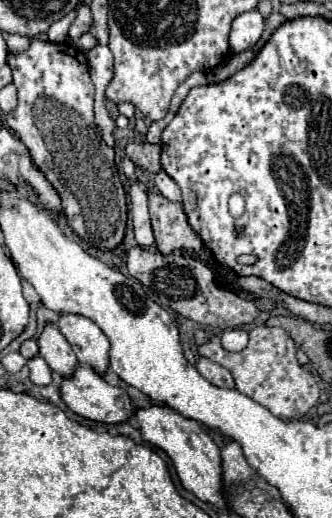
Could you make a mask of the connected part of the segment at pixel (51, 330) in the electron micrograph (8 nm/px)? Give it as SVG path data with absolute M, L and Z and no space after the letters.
M47 322L37 344L39 354L45 358L49 368L53 368L61 376L71 376L71 372L77 368L77 356L57 324Z

